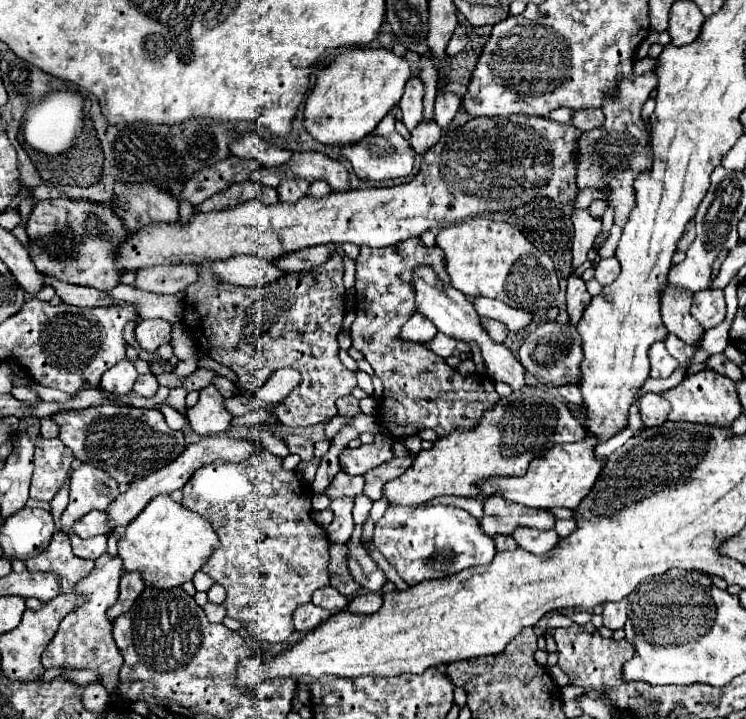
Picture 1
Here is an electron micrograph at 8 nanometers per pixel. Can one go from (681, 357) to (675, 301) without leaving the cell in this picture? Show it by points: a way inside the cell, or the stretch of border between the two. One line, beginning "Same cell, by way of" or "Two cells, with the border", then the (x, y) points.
Two cells, with the border (668, 334), (674, 334), (677, 338), (680, 338), (680, 341), (685, 342), (685, 344), (696, 347)

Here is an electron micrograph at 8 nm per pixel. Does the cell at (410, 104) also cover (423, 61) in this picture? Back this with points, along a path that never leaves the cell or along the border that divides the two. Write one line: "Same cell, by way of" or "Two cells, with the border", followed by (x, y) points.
Two cells, with the border (417, 73), (418, 77), (423, 81), (424, 84), (423, 119)

